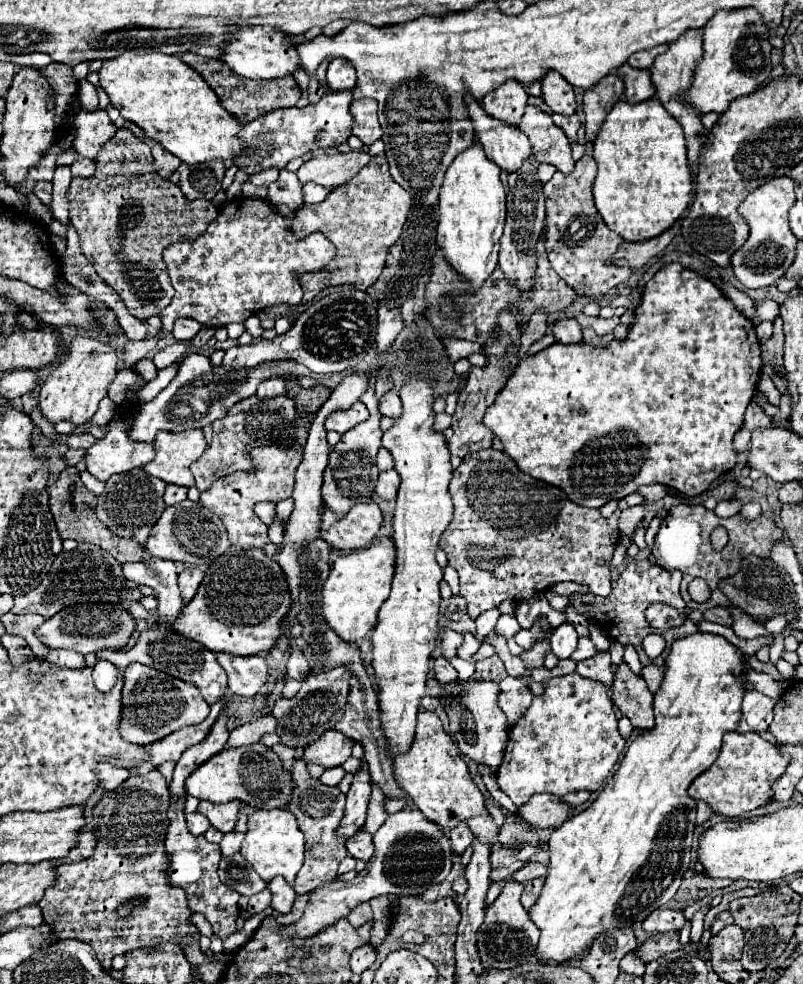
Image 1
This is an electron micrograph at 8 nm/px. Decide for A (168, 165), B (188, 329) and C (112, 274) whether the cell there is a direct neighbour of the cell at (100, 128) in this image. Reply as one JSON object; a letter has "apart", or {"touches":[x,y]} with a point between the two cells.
{"A":"apart","B":"apart","C":{"touches":[103,144]}}

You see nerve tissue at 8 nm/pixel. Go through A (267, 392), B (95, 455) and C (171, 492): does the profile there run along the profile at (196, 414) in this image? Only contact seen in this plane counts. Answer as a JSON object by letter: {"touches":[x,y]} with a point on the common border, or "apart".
{"A":{"touches":[268,379]},"B":{"touches":[131,428]},"C":"apart"}

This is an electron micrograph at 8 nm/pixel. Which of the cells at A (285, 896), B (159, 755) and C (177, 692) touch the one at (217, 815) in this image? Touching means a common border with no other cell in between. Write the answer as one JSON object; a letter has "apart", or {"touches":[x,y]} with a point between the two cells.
{"A":"apart","B":"apart","C":"apart"}

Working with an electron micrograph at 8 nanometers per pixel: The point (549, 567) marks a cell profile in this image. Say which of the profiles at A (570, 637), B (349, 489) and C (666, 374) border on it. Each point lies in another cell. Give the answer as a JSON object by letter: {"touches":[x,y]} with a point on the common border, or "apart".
{"A":"apart","B":"apart","C":{"touches":[547,482]}}

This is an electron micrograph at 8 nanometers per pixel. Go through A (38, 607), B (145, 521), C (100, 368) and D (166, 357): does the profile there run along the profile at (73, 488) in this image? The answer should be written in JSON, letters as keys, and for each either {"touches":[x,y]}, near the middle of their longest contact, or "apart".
{"A":{"touches":[103,549]},"B":{"touches":[111,530]},"C":"apart","D":"apart"}

